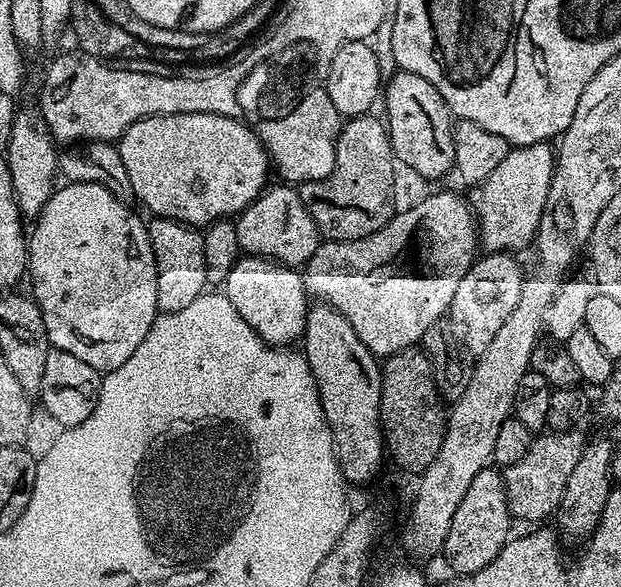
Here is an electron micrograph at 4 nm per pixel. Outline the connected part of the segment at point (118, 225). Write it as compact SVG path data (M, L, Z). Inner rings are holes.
M66 182L63 185L63 188L62 185L55 187L47 204L42 208L42 212L33 221L33 224L35 223L34 232L32 228L28 236L28 272L31 277L34 275L35 280L32 299L38 303L38 309L44 318L44 330L48 334L51 345L60 350L68 350L68 354L76 354L76 358L80 358L80 362L88 362L88 366L92 366L99 374L105 374L124 366L124 362L128 362L128 358L132 358L136 346L140 346L140 342L144 342L148 330L152 330L152 322L160 315L156 302L156 274L158 271L150 241L150 229L147 221L145 219L142 221L130 209L131 205L127 201L117 200L104 186L77 182Z

